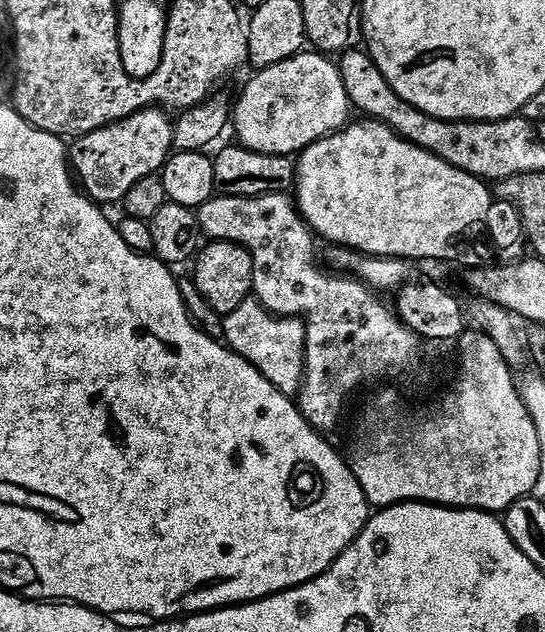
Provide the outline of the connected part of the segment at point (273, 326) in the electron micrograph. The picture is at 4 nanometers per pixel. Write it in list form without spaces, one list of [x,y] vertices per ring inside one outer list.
[[[249,296],[234,312],[225,315],[223,319],[223,339],[228,348],[246,359],[284,395],[297,395],[303,386],[305,368],[306,326],[303,321],[269,313],[254,296]]]

